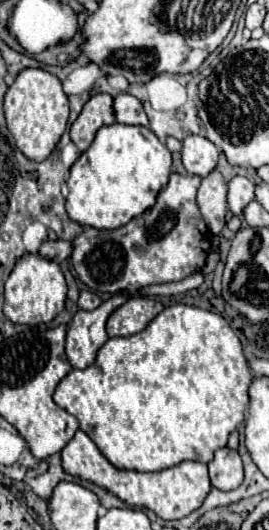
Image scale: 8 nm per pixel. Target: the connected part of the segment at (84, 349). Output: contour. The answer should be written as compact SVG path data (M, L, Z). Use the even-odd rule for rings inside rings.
M113 295L93 311L79 309L75 313L71 327L67 331L67 345L65 345L67 359L75 369L85 369L95 363L97 351L109 339L105 331L105 323L109 315L125 301L127 301L125 295Z

